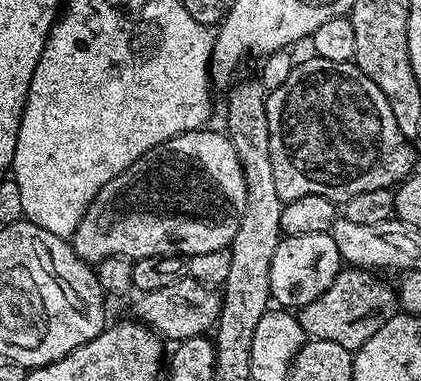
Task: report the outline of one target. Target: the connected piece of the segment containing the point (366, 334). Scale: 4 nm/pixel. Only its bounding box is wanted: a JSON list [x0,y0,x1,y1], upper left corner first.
[297,266,401,350]

